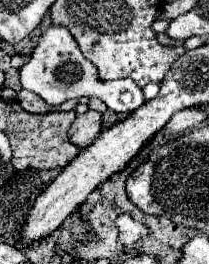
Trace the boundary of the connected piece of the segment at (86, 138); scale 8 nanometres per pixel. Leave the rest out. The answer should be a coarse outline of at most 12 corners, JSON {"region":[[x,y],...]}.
{"region":[[77,114],[69,138],[85,148],[101,132],[101,114]]}

